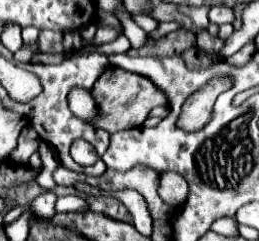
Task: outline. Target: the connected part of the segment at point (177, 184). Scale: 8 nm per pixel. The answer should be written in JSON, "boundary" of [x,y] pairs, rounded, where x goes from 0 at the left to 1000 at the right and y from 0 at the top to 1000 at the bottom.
{"boundary":[[[629,718],[622,726],[622,776],[614,776],[614,817],[660,851],[660,859],[691,859],[707,851],[707,826],[722,826],[722,751],[699,726],[676,718]]]}

